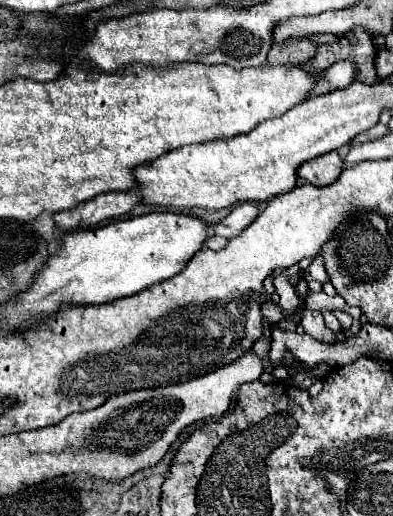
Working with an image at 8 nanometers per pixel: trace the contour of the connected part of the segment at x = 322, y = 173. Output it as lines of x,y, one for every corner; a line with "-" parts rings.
328,152
328,154
322,154
322,156
310,160
310,162
304,162
298,168
298,176
308,180
314,186
328,186
340,176
342,166
344,164
342,164
338,152

